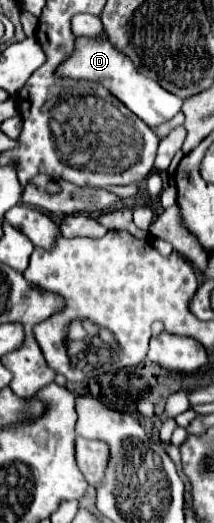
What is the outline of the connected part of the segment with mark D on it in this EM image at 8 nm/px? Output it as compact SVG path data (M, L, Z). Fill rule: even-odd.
M78 36L72 56L68 56L58 68L56 76L72 78L72 80L88 80L102 84L112 96L116 96L128 110L132 110L140 120L144 120L150 128L156 128L158 124L170 120L176 112L180 112L182 100L178 96L172 96L168 90L164 90L156 80L146 78L136 70L132 60L120 52L110 40L100 38L86 38Z

